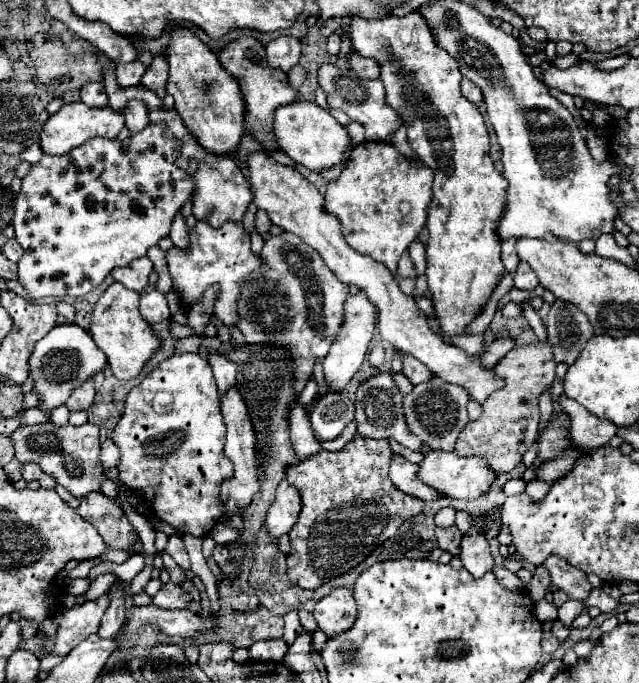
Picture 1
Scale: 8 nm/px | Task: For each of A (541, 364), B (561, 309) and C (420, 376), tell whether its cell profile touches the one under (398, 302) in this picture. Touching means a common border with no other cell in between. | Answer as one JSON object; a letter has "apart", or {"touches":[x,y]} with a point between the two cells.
{"A":{"touches":[497,389]},"B":"apart","C":{"touches":[421,362]}}

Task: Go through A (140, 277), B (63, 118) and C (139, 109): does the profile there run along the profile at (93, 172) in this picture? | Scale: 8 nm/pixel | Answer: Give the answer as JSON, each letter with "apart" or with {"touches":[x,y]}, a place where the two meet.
{"A":{"touches":[127,263]},"B":{"touches":[79,145]},"C":{"touches":[140,130]}}

